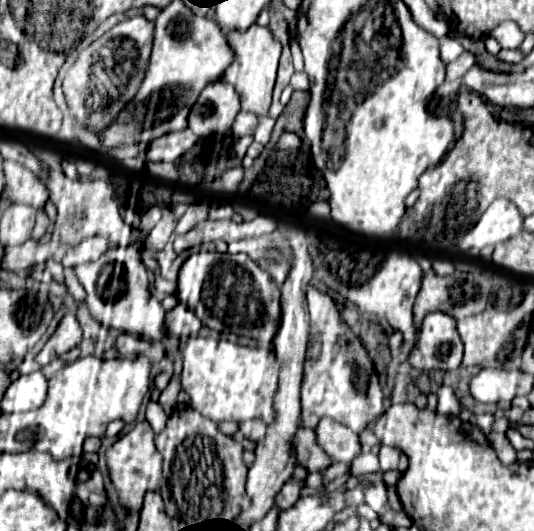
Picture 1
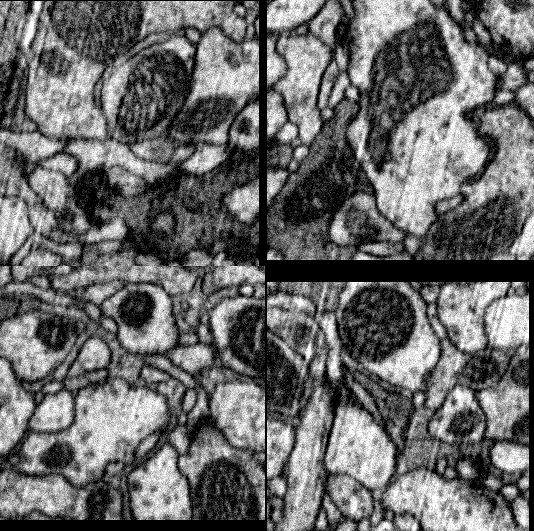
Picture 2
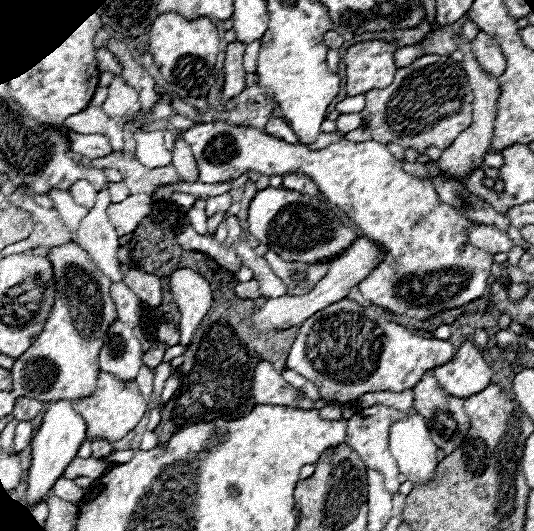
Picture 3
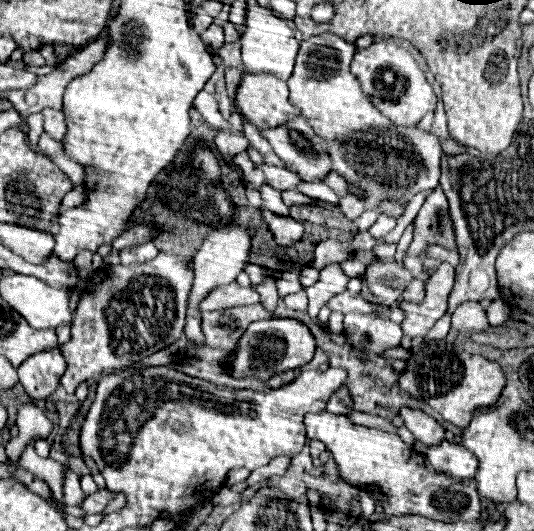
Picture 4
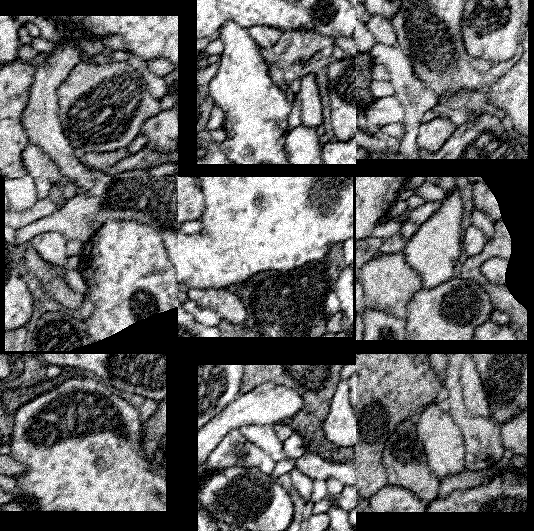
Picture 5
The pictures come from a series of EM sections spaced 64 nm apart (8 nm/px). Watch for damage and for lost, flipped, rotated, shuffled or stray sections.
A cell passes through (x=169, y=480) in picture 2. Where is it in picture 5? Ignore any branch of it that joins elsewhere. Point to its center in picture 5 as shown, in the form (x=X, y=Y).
(x=163, y=132)

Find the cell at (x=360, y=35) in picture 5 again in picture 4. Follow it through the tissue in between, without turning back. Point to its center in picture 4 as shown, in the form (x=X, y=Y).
(x=293, y=196)

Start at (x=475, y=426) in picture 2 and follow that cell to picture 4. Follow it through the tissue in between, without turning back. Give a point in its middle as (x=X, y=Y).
(x=40, y=376)

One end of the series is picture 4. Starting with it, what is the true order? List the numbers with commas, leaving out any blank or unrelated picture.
4, 5, 3, 1, 2

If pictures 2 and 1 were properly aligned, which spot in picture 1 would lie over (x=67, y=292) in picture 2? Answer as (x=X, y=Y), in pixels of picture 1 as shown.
(x=38, y=264)

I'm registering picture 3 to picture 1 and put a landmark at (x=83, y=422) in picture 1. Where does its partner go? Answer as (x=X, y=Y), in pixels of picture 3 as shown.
(x=309, y=46)

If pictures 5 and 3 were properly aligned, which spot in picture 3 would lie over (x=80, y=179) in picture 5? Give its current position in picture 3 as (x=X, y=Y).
(x=91, y=159)

